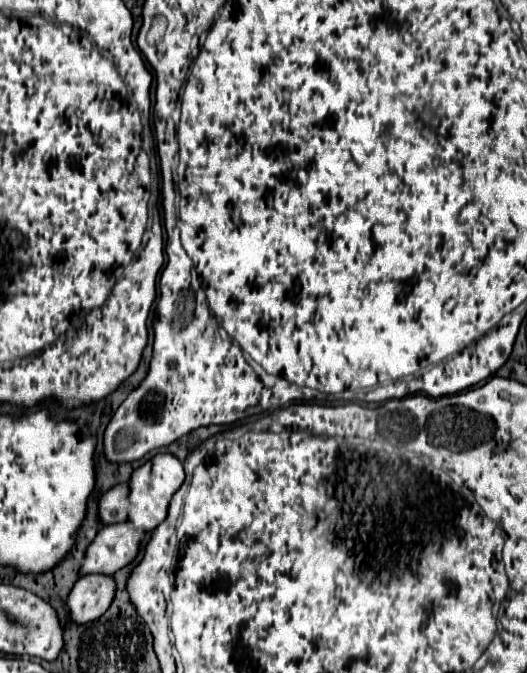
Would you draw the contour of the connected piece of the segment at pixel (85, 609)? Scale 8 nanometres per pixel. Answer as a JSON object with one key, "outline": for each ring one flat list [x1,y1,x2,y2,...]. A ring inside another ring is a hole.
{"outline":[[102,574,82,576,68,596,68,610,72,620,84,624,100,618,110,608,114,596,116,582,112,576]]}

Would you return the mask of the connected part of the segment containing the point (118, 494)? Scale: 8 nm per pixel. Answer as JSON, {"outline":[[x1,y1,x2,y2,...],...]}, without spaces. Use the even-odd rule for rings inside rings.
{"outline":[[128,482,118,484,114,488,110,488,98,504,98,516,102,520,102,524,114,524,114,522,124,522,128,518]]}

